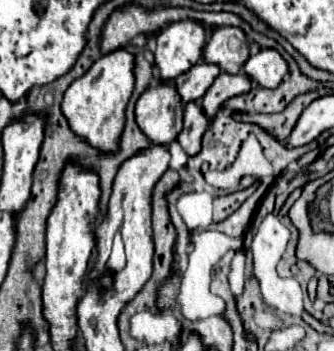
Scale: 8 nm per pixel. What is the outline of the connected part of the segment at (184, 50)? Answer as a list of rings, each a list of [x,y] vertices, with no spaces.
[[[173,22],[159,32],[155,64],[159,68],[161,82],[173,82],[201,60],[205,32],[205,26],[197,22]]]

